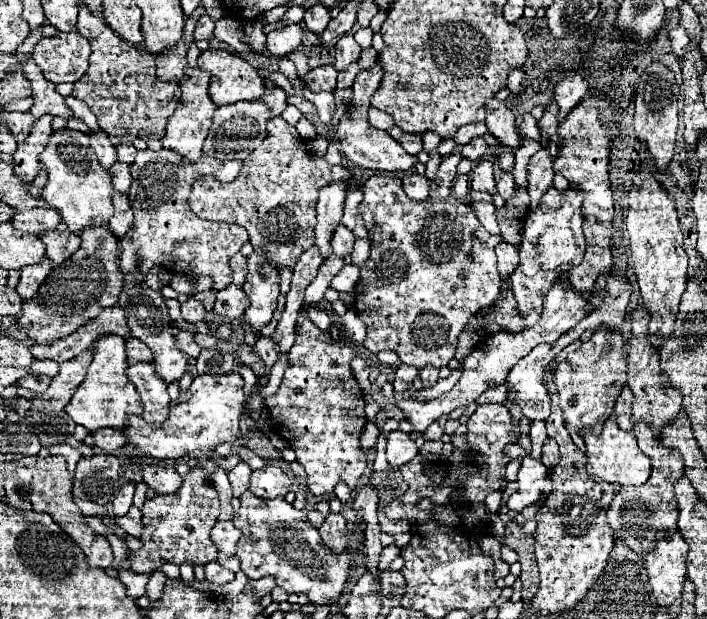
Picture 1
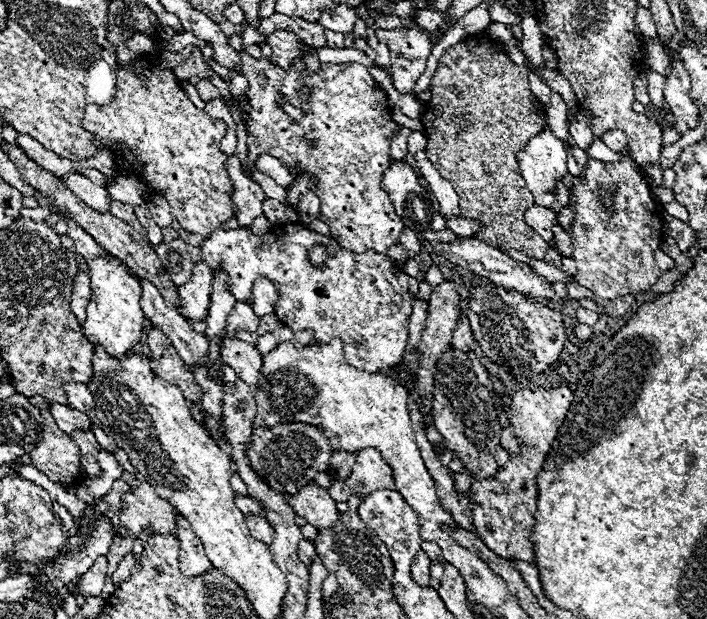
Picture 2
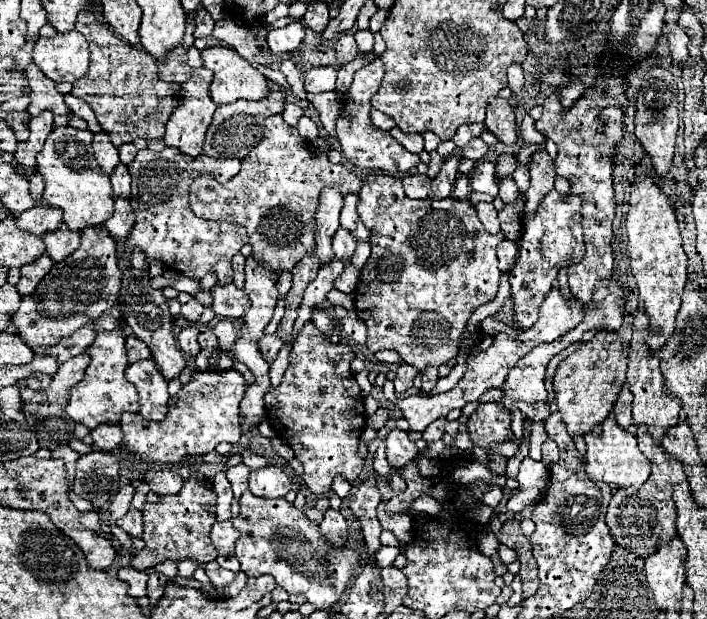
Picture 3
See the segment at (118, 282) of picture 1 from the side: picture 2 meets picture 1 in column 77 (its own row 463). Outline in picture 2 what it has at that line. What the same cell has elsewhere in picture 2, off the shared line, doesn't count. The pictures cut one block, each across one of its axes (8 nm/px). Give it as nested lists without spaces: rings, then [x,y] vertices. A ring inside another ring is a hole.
[[[288,422],[272,428],[256,428],[252,432],[252,446],[248,450],[248,458],[256,474],[282,494],[298,492],[302,486],[310,484],[318,472],[326,472],[332,454],[334,450],[324,430],[304,422]]]

